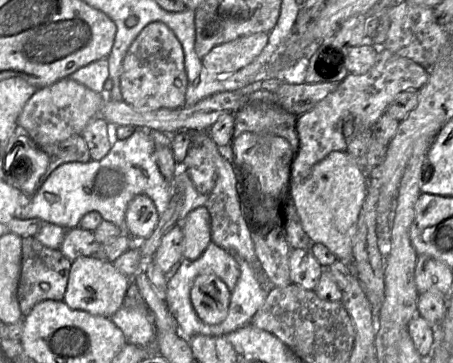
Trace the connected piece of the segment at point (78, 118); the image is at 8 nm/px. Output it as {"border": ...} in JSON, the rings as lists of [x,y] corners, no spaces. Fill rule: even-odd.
{"border":[[[66,77],[50,86],[39,88],[25,104],[17,123],[20,131],[37,145],[58,143],[73,135],[81,135],[88,123],[100,114],[103,103],[103,94]]]}

